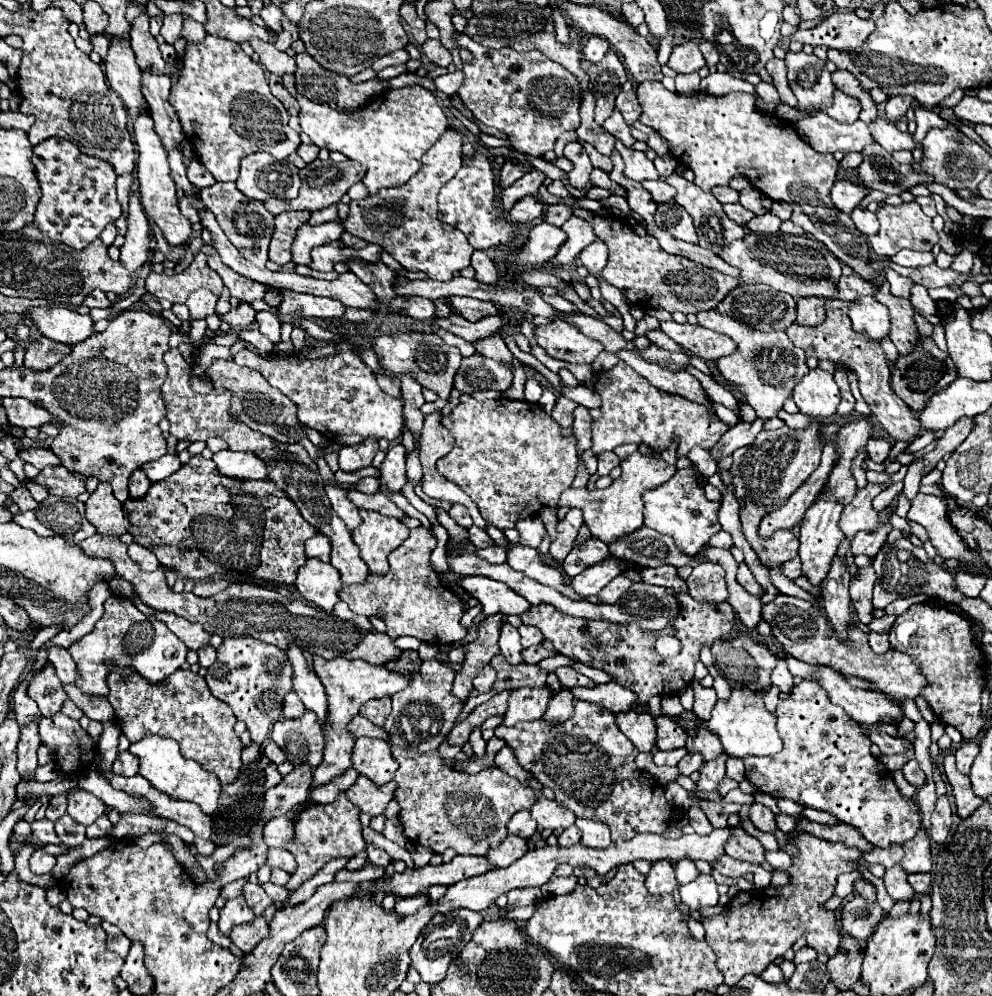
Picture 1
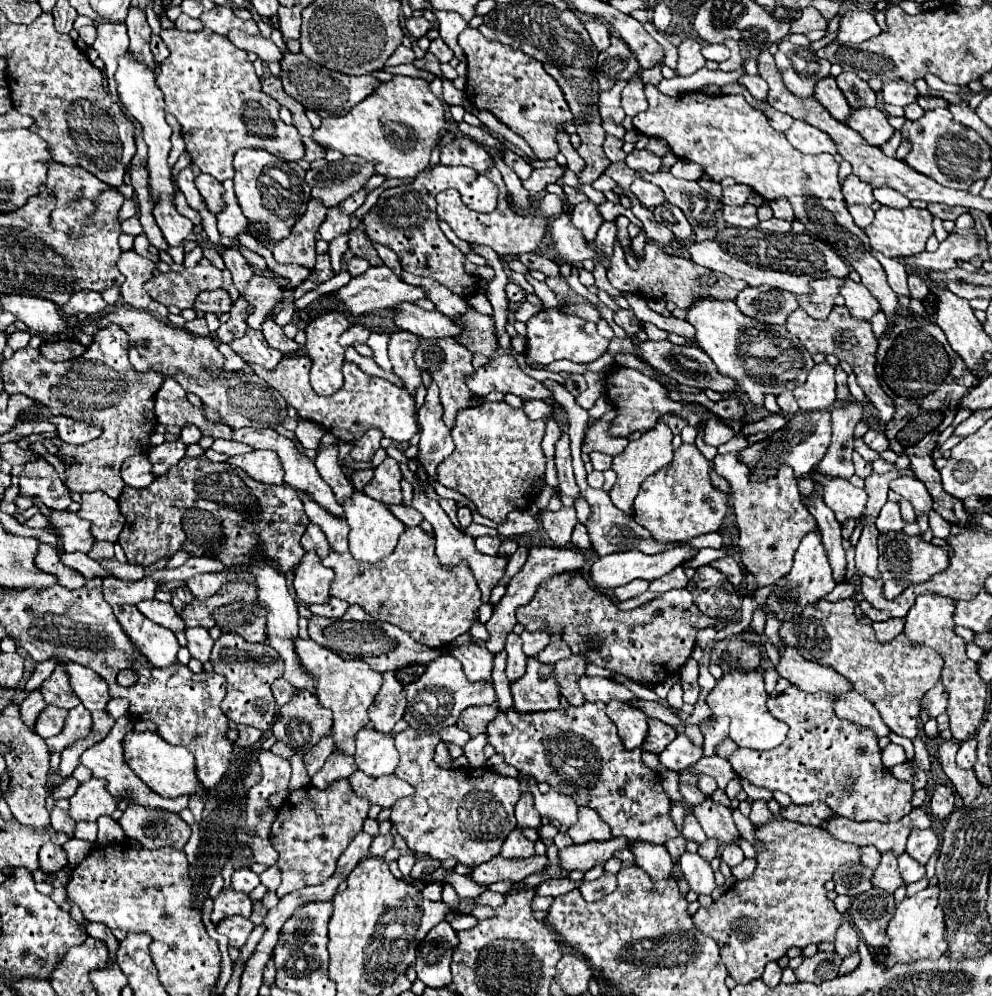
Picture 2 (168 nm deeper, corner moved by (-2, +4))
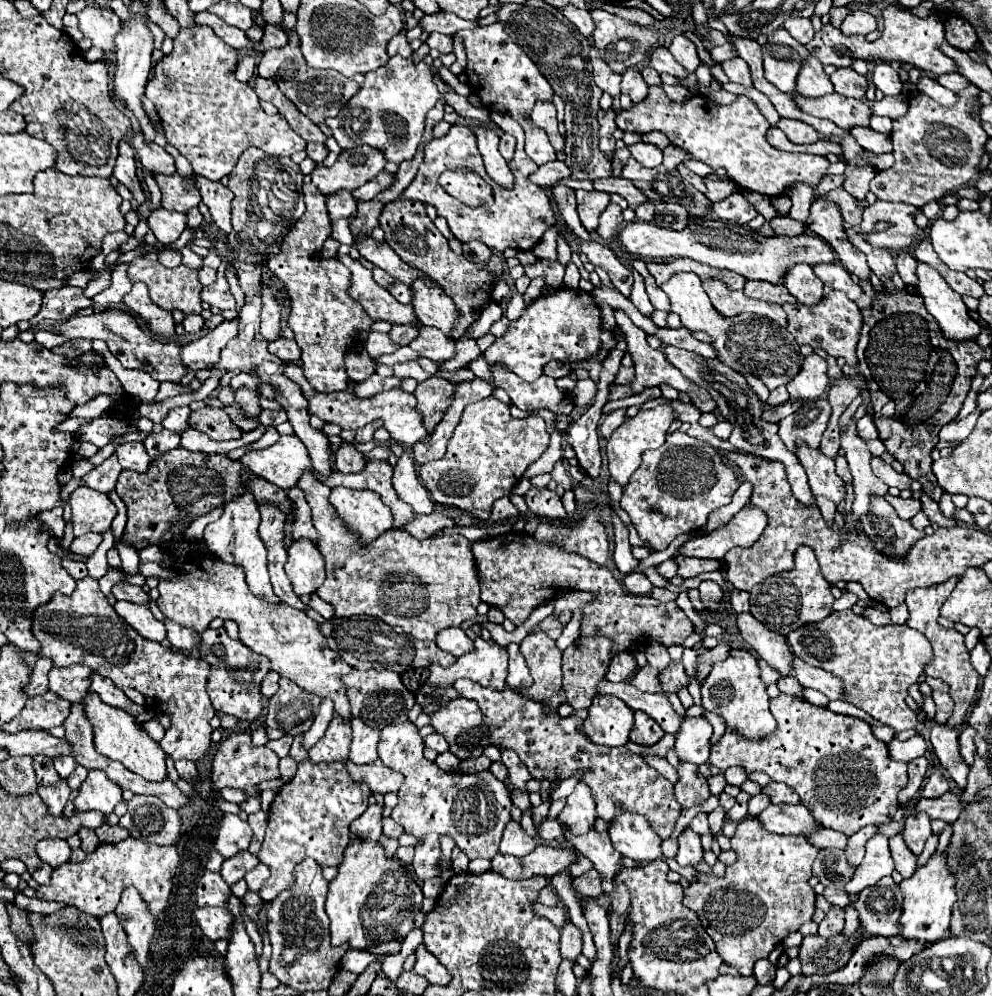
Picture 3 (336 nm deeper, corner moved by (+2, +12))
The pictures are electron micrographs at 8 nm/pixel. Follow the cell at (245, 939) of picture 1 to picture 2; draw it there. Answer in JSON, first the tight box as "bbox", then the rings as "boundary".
{"bbox":[218,917,254,949],"boundary":[[[228,917],[218,923],[218,931],[224,933],[228,937],[230,945],[238,947],[238,949],[246,945],[252,929],[254,929],[254,923],[244,917]]]}

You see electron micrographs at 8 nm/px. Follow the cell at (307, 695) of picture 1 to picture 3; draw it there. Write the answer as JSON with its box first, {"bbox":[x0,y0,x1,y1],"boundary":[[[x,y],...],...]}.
{"bbox":[204,493,282,603],"boundary":[[[244,493],[238,499],[230,501],[224,505],[224,515],[210,523],[204,531],[204,543],[208,545],[208,549],[222,561],[226,563],[236,563],[244,567],[246,573],[246,581],[250,591],[270,603],[282,603],[270,585],[270,577],[268,577],[268,561],[266,561],[266,547],[258,535],[258,525],[260,525],[260,513],[258,513],[258,505],[252,497],[252,493]]]}

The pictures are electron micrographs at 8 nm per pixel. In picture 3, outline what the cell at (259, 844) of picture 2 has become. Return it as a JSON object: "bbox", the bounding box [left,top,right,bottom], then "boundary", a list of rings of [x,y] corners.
{"bbox":[216,813,252,859],"boundary":[[[224,813],[222,821],[218,823],[218,835],[216,835],[216,851],[222,853],[226,859],[236,855],[238,851],[248,849],[248,843],[252,839],[252,829],[246,821],[242,821],[238,815]]]}

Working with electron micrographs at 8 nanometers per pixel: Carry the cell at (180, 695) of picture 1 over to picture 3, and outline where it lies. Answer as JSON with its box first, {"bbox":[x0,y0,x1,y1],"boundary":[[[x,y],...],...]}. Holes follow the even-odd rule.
{"bbox":[32,577,214,761],"boundary":[[[84,577],[76,581],[76,589],[70,597],[58,593],[50,603],[40,605],[34,611],[32,631],[40,641],[40,657],[52,659],[54,667],[84,663],[94,673],[108,677],[118,689],[140,691],[146,697],[146,707],[154,709],[156,715],[170,713],[172,725],[160,741],[160,747],[174,761],[198,761],[208,753],[212,743],[212,727],[208,721],[214,717],[214,707],[206,693],[210,665],[204,659],[186,657],[160,643],[146,641],[146,637],[118,617],[96,579]],[[66,637],[72,639],[66,643]]]}

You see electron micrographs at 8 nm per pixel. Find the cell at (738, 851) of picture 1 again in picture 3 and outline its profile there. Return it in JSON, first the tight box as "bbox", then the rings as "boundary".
{"bbox":[674,761,710,809],"boundary":[[[680,761],[676,771],[678,771],[678,781],[674,785],[674,797],[684,809],[698,805],[710,797],[706,777],[698,773],[696,765],[690,765],[688,761]]]}

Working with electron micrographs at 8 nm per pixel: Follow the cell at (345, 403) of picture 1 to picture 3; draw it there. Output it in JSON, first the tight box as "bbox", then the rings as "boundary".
{"bbox":[284,365,428,447],"boundary":[[[286,365],[284,375],[300,385],[302,395],[310,403],[310,407],[308,407],[310,415],[316,415],[326,423],[336,423],[342,429],[354,429],[356,431],[374,419],[382,419],[384,427],[390,431],[392,439],[400,445],[406,445],[406,447],[412,447],[414,443],[422,441],[428,435],[426,427],[422,425],[422,415],[416,411],[416,397],[412,393],[406,393],[402,389],[392,389],[392,391],[380,393],[372,399],[358,399],[352,395],[352,389],[356,383],[350,383],[350,387],[346,391],[340,391],[340,393],[318,393],[316,389],[310,389],[310,383],[306,381],[300,365]]]}

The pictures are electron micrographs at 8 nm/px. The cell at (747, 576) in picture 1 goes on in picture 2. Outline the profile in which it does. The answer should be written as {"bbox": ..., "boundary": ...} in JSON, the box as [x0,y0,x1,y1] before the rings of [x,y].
{"bbox":[710,557,744,587],"boundary":[[[734,557],[716,559],[716,561],[712,561],[710,565],[716,567],[718,571],[722,571],[722,573],[730,579],[730,583],[732,583],[734,587],[740,587],[740,585],[742,585],[742,581],[744,581],[744,573],[742,573],[742,567],[738,565],[738,561],[736,561]]]}

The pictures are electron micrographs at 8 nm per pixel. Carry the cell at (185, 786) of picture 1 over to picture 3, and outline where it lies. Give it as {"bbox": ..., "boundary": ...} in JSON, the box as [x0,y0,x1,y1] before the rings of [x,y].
{"bbox":[84,693,166,781],"boundary":[[[88,693],[84,697],[84,713],[88,717],[88,721],[92,723],[92,733],[94,733],[94,747],[100,755],[110,757],[114,761],[120,761],[126,769],[130,769],[132,773],[142,775],[148,781],[162,781],[166,779],[166,753],[162,751],[162,747],[158,743],[154,743],[150,739],[150,735],[142,729],[138,729],[136,721],[132,715],[128,715],[122,709],[110,707],[106,703],[100,701],[100,697],[96,697],[96,693]]]}

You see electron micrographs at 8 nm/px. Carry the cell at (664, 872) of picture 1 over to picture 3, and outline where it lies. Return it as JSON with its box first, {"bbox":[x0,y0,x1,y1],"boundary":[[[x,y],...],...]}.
{"bbox":[608,813,662,861],"boundary":[[[622,813],[608,823],[608,835],[614,849],[620,851],[622,857],[630,857],[636,861],[654,861],[662,857],[662,839],[654,833],[646,817]]]}

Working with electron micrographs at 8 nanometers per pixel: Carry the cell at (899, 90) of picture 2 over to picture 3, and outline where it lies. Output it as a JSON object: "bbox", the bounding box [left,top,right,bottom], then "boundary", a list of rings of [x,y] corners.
{"bbox":[872,63,902,95],"boundary":[[[878,63],[874,67],[872,81],[884,95],[900,95],[902,93],[902,83],[898,79],[898,73],[888,63]]]}

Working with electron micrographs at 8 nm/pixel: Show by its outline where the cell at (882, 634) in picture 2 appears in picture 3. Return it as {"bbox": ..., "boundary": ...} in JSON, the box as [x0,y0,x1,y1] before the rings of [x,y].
{"bbox":[890,603,908,625],"boundary":[[[902,603],[894,609],[890,609],[890,617],[892,617],[892,623],[894,625],[904,625],[908,621],[908,607]]]}

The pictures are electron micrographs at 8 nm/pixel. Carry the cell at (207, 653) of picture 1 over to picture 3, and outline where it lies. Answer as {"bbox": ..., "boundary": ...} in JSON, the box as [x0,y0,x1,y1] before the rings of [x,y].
{"bbox":[164,619,198,649],"boundary":[[[164,619],[164,625],[166,625],[166,639],[172,643],[172,647],[180,649],[196,649],[198,647],[198,633],[194,629],[188,629],[188,627],[180,627],[178,623],[170,621],[170,619]]]}

